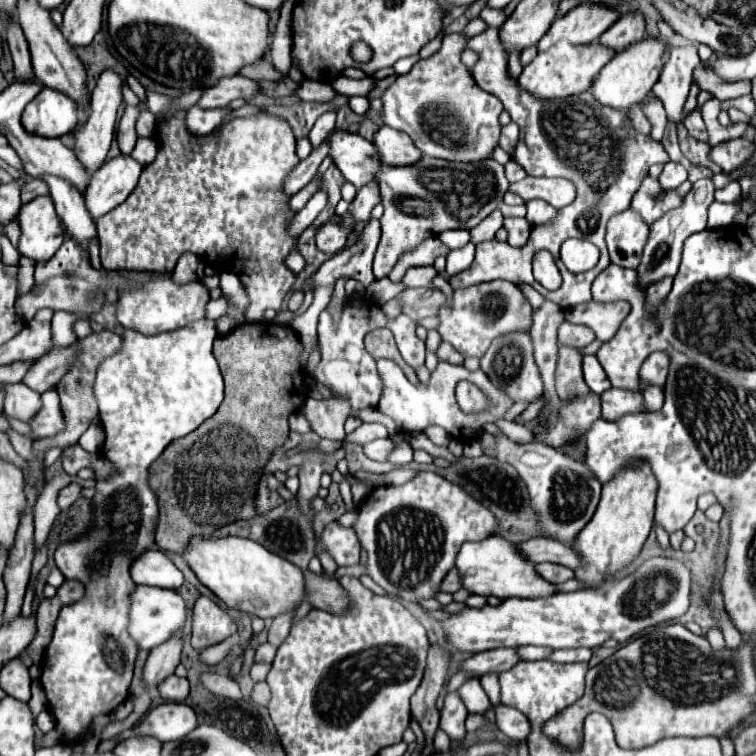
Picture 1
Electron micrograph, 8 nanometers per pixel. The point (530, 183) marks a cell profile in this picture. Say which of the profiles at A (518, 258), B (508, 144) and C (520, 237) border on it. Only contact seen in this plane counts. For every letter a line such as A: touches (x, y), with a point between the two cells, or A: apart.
A: touches (559, 177)
B: apart
C: apart

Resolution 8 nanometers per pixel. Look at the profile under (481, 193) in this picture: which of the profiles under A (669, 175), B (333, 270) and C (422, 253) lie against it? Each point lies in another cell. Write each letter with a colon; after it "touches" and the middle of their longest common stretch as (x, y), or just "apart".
A: apart
B: touches (376, 249)
C: touches (409, 250)

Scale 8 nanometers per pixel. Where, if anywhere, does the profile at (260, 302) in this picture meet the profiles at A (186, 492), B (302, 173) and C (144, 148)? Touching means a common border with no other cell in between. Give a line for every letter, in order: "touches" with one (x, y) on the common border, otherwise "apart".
A: touches (255, 322)
B: touches (284, 179)
C: touches (157, 152)

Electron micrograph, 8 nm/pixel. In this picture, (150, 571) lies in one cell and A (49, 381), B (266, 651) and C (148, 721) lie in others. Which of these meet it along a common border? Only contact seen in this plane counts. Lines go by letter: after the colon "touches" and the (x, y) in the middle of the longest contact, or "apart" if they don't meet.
A: apart
B: apart
C: apart

